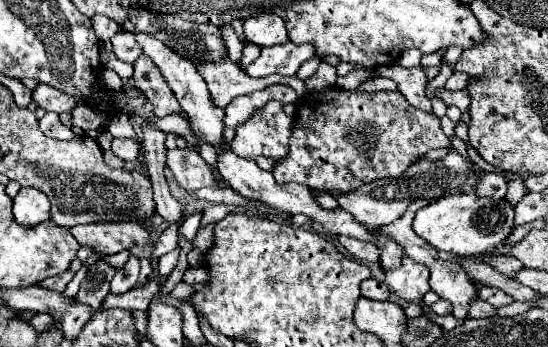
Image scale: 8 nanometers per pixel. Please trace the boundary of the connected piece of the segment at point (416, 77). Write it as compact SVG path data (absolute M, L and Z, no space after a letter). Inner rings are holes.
M392 63L388 67L378 67L376 69L380 77L388 77L392 81L398 83L398 91L414 105L414 107L426 112L431 112L431 102L426 97L424 89L426 89L426 75L422 71L422 67L412 67L412 69L404 69L398 63Z

